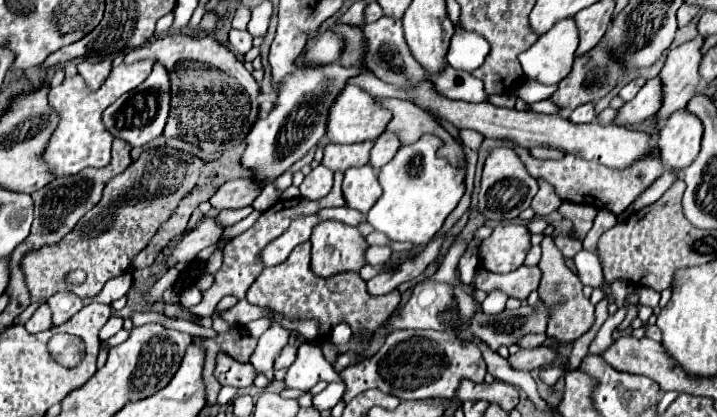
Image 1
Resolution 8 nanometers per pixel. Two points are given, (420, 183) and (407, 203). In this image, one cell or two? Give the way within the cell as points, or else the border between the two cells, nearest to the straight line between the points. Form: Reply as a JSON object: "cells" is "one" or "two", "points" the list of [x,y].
{"cells":"one","points":[[413,193]]}

